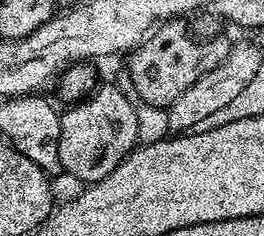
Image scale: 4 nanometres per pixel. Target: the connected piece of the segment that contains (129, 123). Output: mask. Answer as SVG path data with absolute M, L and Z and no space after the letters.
M99 84L82 101L68 105L67 111L60 113L59 165L64 175L83 182L79 184L100 182L127 159L139 142L136 103L128 98L115 86Z

